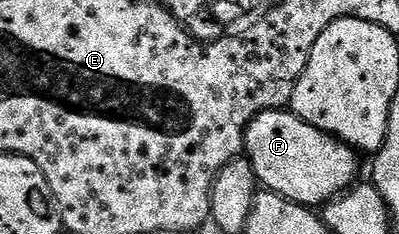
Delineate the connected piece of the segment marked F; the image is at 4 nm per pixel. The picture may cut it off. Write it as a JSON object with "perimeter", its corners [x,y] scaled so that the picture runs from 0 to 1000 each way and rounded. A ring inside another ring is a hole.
{"perimeter":[[[694,470],[687,479],[652,479],[629,521],[612,577],[617,620],[617,675],[637,709],[644,774],[669,816],[692,821],[742,872],[764,880],[810,880],[827,855],[872,816],[895,782],[892,731],[902,701],[892,641],[860,598],[777,538],[757,504],[747,504],[727,470]]]}

